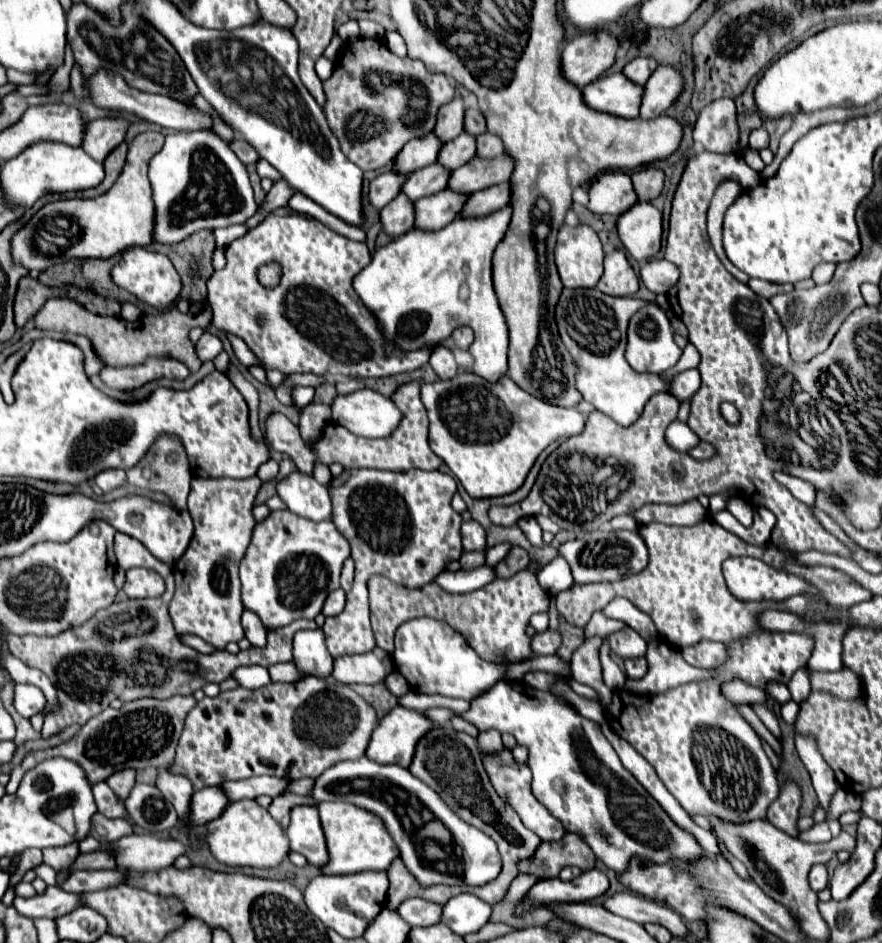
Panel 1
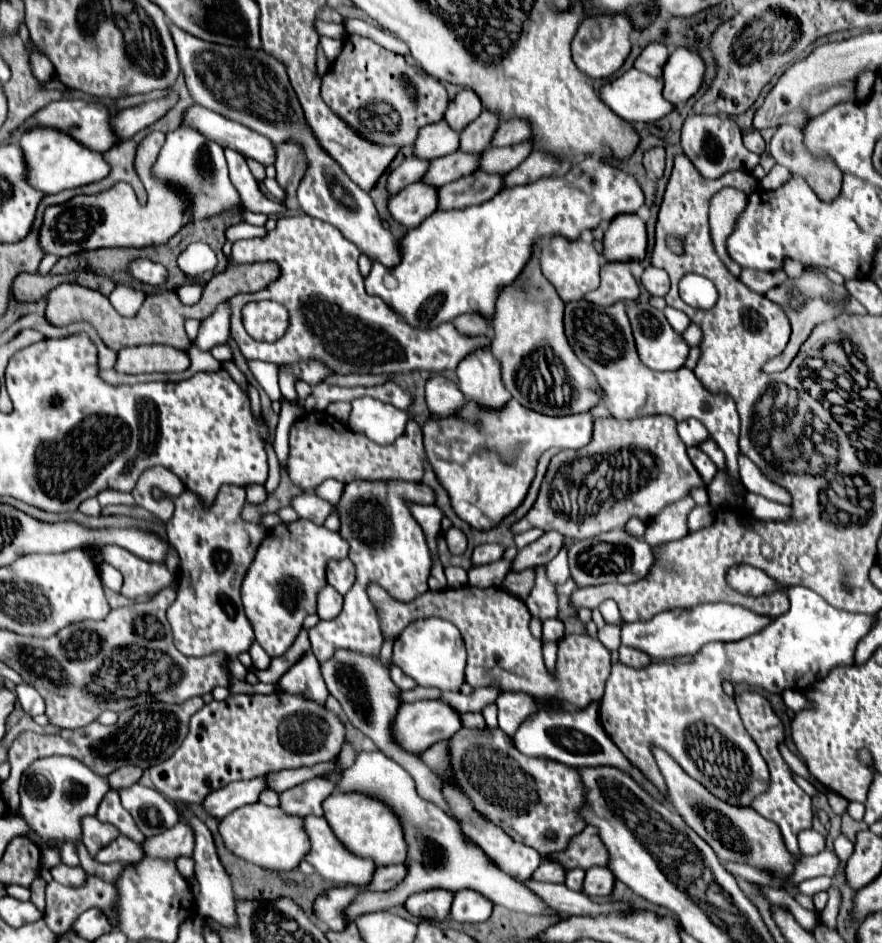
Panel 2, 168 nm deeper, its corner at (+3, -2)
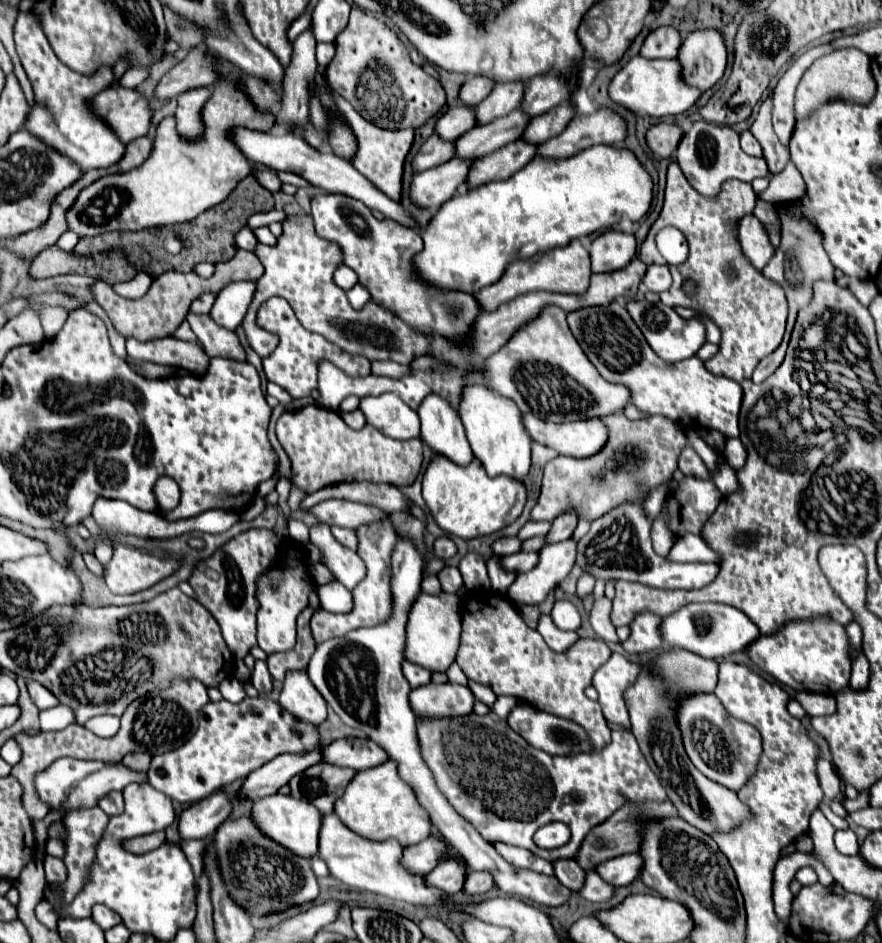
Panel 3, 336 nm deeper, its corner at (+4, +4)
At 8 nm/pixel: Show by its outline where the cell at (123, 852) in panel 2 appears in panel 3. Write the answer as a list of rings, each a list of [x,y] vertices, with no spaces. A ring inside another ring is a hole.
[[[153,832],[153,834],[145,834],[145,836],[137,836],[125,842],[125,848],[133,854],[145,854],[151,850],[157,850],[159,846],[165,844],[165,832]]]

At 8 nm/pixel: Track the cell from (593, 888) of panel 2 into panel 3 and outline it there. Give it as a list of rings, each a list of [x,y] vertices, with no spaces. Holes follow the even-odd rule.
[[[625,854],[625,856],[617,856],[613,860],[607,860],[605,864],[599,864],[597,872],[601,874],[603,880],[611,882],[613,886],[627,886],[631,884],[641,870],[641,854]]]

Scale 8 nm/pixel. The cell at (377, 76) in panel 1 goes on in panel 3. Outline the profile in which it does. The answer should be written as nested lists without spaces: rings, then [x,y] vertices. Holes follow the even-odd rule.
[[[353,6],[347,28],[335,38],[335,48],[337,52],[327,66],[329,84],[341,98],[353,104],[365,120],[377,126],[381,124],[379,128],[419,128],[443,108],[445,90],[441,84],[411,62],[407,46],[381,18]],[[375,40],[385,40],[379,50]]]

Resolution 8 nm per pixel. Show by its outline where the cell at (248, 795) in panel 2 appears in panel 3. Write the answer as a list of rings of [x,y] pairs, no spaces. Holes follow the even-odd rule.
[[[321,744],[309,752],[299,754],[281,754],[261,768],[253,770],[243,784],[243,796],[247,798],[263,798],[275,794],[281,786],[285,786],[295,774],[301,774],[305,768],[321,762]]]

